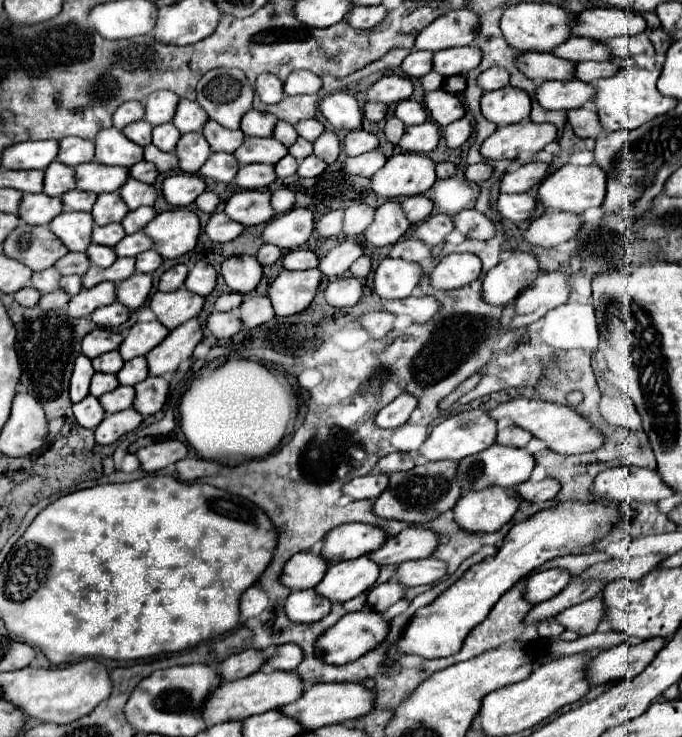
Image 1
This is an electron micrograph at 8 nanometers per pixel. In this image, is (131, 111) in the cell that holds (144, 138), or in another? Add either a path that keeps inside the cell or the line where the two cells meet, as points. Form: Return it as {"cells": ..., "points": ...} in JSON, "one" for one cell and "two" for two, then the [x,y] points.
{"cells":"two","points":[[122,130],[127,125],[136,123],[137,121],[144,120]]}

